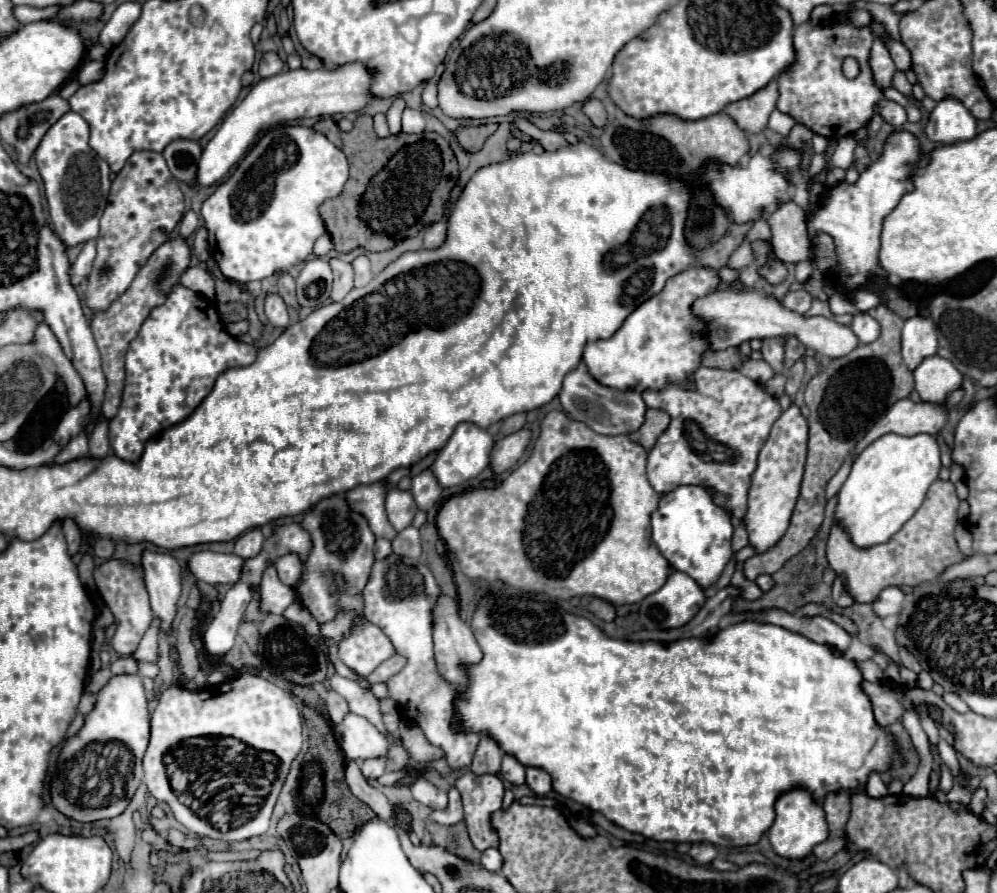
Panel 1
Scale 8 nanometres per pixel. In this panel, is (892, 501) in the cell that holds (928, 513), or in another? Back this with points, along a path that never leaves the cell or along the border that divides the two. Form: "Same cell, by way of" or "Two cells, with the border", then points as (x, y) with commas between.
Two cells, with the border (865, 549), (890, 541), (904, 526), (904, 523), (909, 521), (922, 506), (930, 485), (941, 476)

